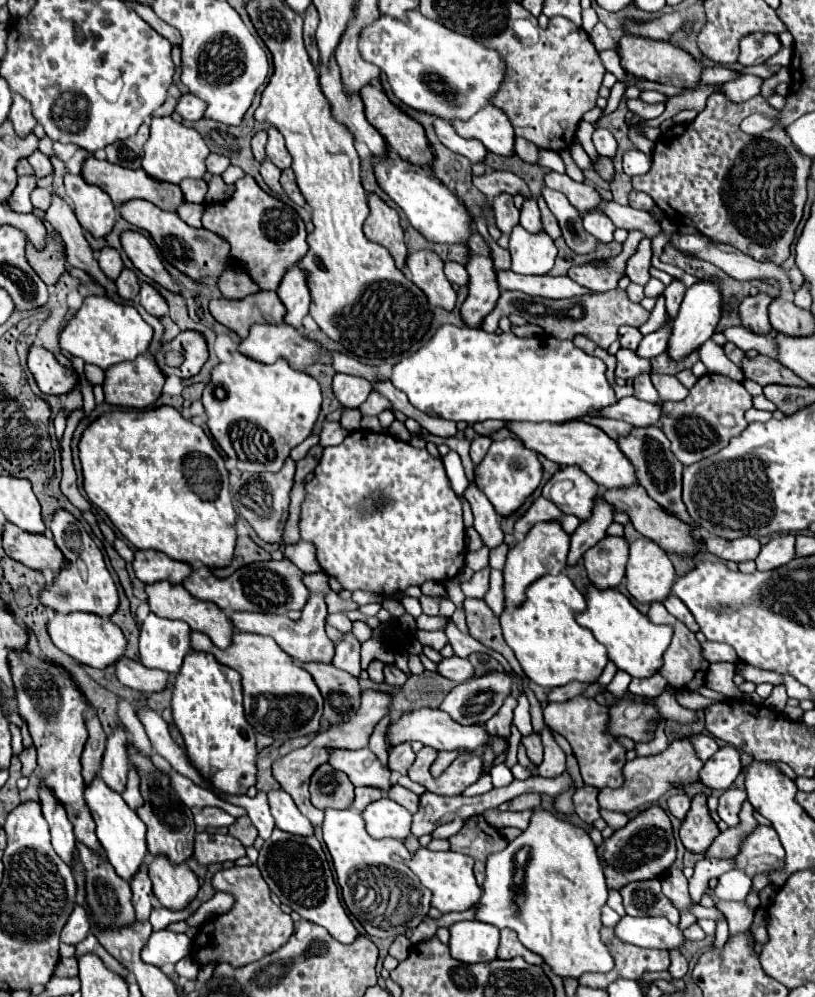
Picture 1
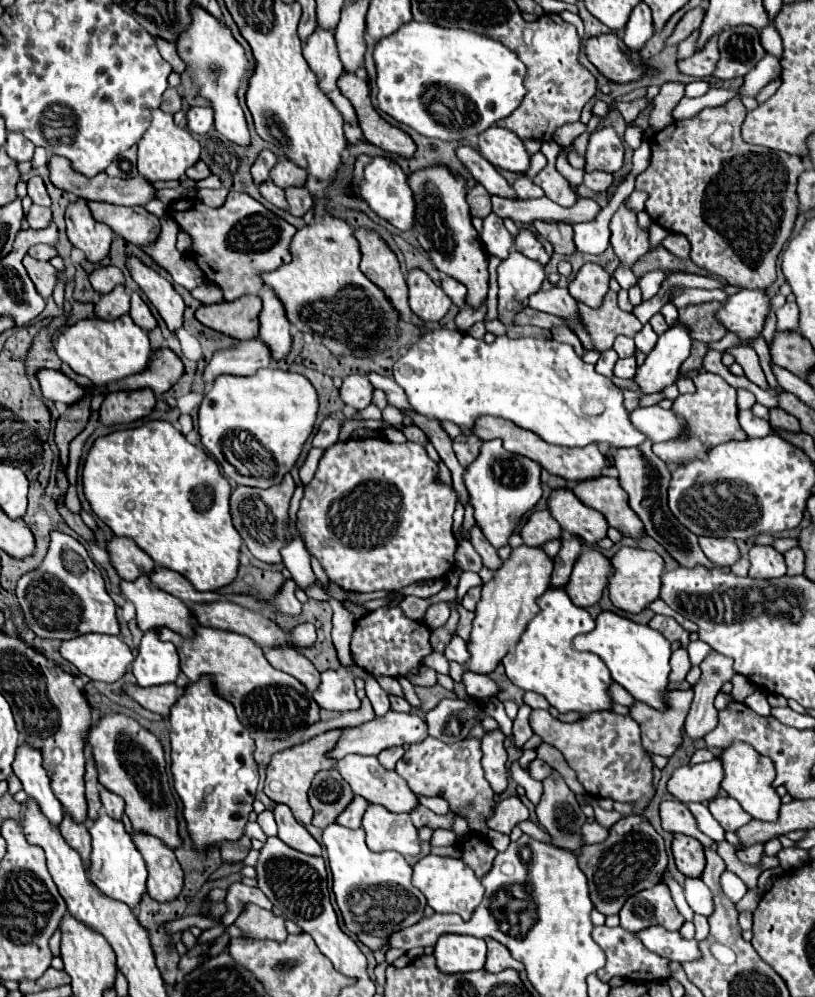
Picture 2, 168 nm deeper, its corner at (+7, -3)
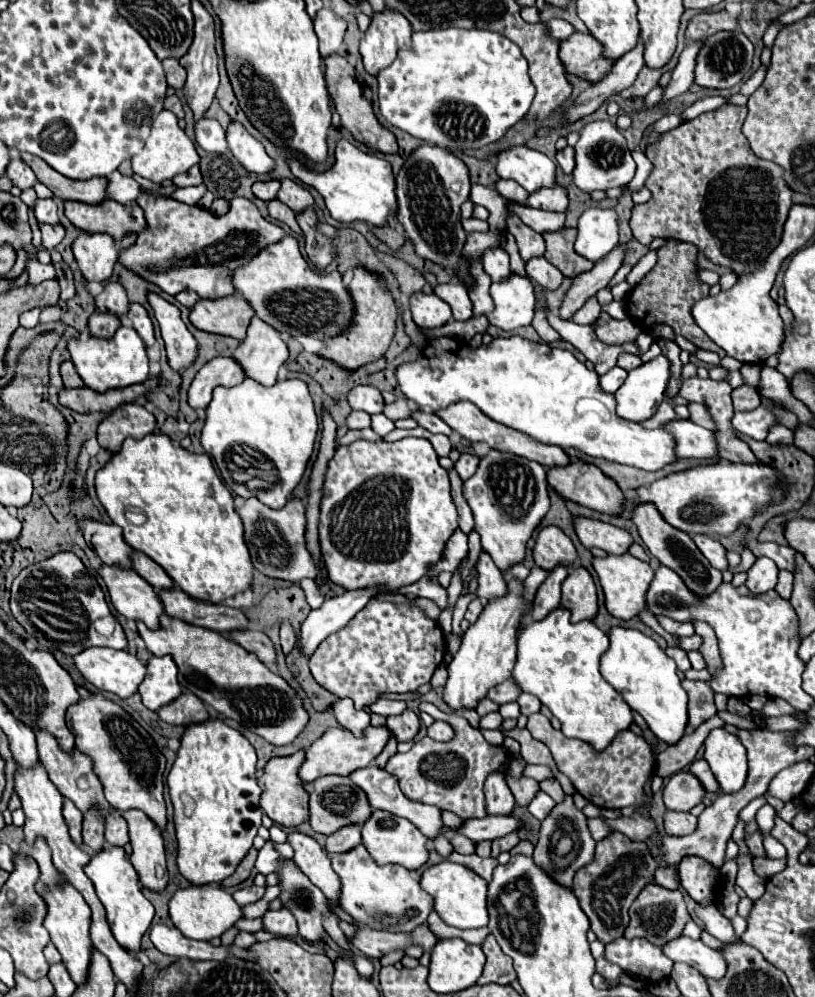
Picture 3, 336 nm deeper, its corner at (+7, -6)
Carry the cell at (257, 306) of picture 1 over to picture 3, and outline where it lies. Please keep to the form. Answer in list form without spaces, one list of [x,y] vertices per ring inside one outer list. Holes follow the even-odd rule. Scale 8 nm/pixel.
[[[242,295],[222,297],[218,301],[200,299],[190,311],[190,323],[196,329],[236,337],[238,341],[246,339],[252,317],[254,309]]]

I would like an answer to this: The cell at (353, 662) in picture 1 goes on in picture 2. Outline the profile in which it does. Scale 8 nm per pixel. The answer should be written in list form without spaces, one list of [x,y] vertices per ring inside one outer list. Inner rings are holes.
[[[336,670],[322,672],[320,686],[314,692],[314,700],[324,710],[350,712],[360,708],[360,698],[356,696],[354,680],[342,680]]]

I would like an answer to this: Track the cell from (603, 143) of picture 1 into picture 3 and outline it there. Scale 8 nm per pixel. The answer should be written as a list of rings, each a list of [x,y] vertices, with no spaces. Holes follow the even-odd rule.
[[[592,121],[580,131],[580,141],[576,143],[576,169],[572,175],[582,191],[590,193],[594,189],[606,191],[610,187],[624,187],[634,177],[634,171],[636,163],[626,147],[626,139],[610,121]]]

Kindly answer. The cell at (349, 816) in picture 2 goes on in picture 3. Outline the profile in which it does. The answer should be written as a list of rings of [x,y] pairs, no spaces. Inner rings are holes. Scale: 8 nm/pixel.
[[[350,823],[350,825],[344,825],[342,829],[334,831],[332,835],[328,835],[326,851],[328,853],[344,853],[346,849],[350,849],[358,843],[360,843],[360,823]]]

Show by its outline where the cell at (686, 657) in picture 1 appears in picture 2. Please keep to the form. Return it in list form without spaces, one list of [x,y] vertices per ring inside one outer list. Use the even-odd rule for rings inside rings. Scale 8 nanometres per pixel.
[[[654,616],[648,626],[654,628],[654,630],[658,630],[660,634],[664,634],[670,642],[682,642],[682,648],[688,646],[688,632],[674,618]]]

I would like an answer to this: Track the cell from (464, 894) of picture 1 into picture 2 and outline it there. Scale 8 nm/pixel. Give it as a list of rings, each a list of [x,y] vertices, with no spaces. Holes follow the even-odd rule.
[[[428,854],[424,856],[416,866],[414,866],[414,876],[412,876],[414,886],[426,896],[428,906],[432,906],[436,912],[456,912],[462,916],[462,920],[470,920],[472,912],[476,906],[482,902],[484,896],[484,886],[476,878],[474,870],[466,866],[466,862],[456,860],[456,858],[444,858],[444,856],[434,856]]]

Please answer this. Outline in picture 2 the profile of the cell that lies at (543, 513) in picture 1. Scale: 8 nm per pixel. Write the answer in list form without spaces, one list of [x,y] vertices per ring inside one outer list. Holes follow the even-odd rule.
[[[542,510],[542,512],[534,512],[528,518],[528,522],[524,524],[520,536],[524,538],[526,546],[538,548],[538,546],[544,546],[544,542],[560,538],[560,532],[562,532],[562,528],[552,518],[552,514],[548,510]]]

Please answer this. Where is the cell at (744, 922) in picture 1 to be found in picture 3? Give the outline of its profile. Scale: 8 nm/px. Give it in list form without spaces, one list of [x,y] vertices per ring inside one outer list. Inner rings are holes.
[[[666,811],[664,813],[664,831],[666,835],[690,835],[696,829],[696,817],[692,813]]]

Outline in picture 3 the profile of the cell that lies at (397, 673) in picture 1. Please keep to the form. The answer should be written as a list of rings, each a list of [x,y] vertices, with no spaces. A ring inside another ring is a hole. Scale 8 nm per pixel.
[[[406,709],[400,715],[388,717],[386,725],[388,725],[388,729],[392,729],[396,741],[408,741],[408,739],[414,739],[414,735],[418,733],[420,719],[418,719],[418,715],[414,711]]]

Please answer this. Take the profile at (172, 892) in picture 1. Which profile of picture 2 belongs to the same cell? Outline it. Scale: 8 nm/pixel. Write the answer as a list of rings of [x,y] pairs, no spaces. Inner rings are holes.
[[[132,832],[138,852],[146,860],[148,868],[148,894],[158,902],[174,900],[182,892],[184,872],[172,852],[162,840],[152,838],[146,832]]]

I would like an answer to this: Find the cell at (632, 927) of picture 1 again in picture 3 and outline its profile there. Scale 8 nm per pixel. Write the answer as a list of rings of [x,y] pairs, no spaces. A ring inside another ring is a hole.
[[[682,935],[662,945],[662,951],[672,961],[682,961],[698,969],[704,977],[720,979],[726,973],[726,961],[722,959],[722,955],[716,949],[706,947],[702,941],[694,941]]]

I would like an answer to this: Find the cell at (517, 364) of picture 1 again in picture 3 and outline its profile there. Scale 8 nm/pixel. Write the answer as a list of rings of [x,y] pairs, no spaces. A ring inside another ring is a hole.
[[[440,337],[428,341],[428,345],[420,351],[416,361],[408,361],[396,367],[396,379],[400,391],[410,399],[418,409],[426,413],[438,413],[452,403],[470,401],[474,403],[484,415],[490,419],[508,425],[520,433],[530,435],[532,439],[548,445],[558,445],[562,449],[578,449],[590,457],[602,457],[608,461],[632,465],[646,471],[662,469],[666,463],[678,457],[694,457],[694,459],[708,459],[716,457],[716,441],[714,433],[696,425],[692,419],[674,419],[662,425],[662,429],[644,429],[642,425],[622,419],[616,413],[616,399],[614,395],[602,391],[598,383],[598,373],[588,369],[582,361],[578,361],[570,351],[550,347],[548,343],[534,343],[524,337],[508,337],[508,339],[494,339],[490,345],[480,345],[476,349],[460,343],[452,337]]]

